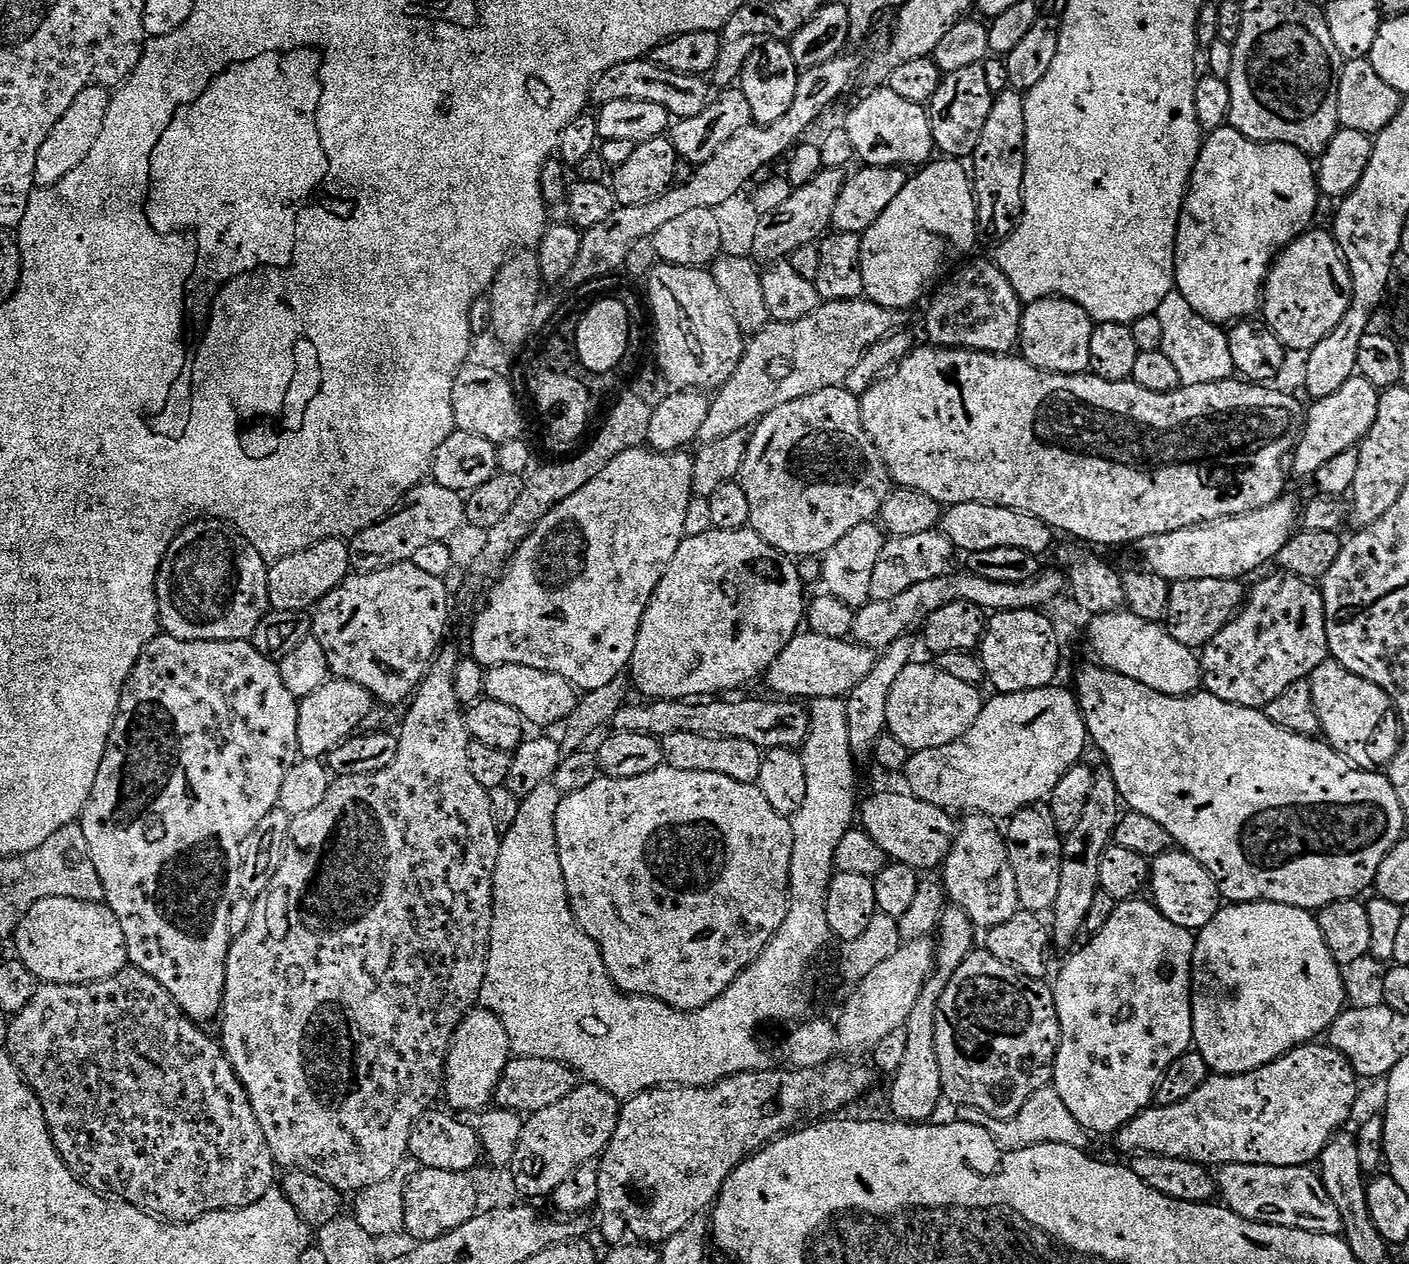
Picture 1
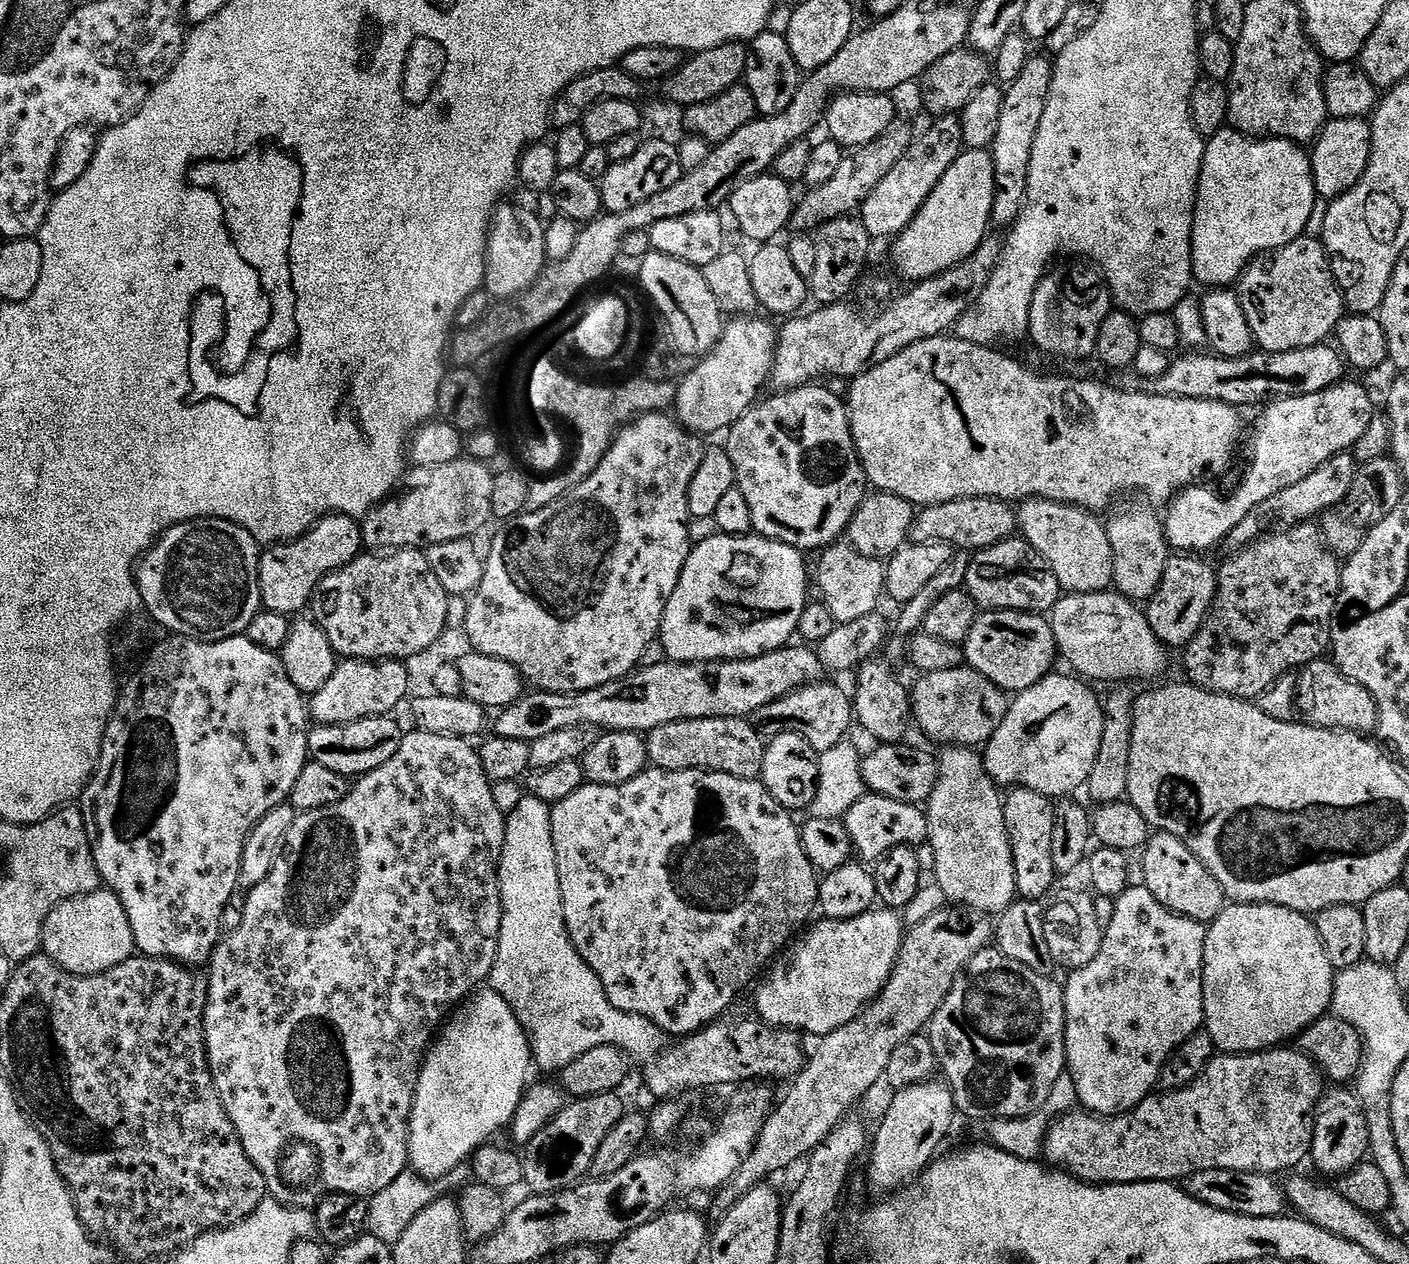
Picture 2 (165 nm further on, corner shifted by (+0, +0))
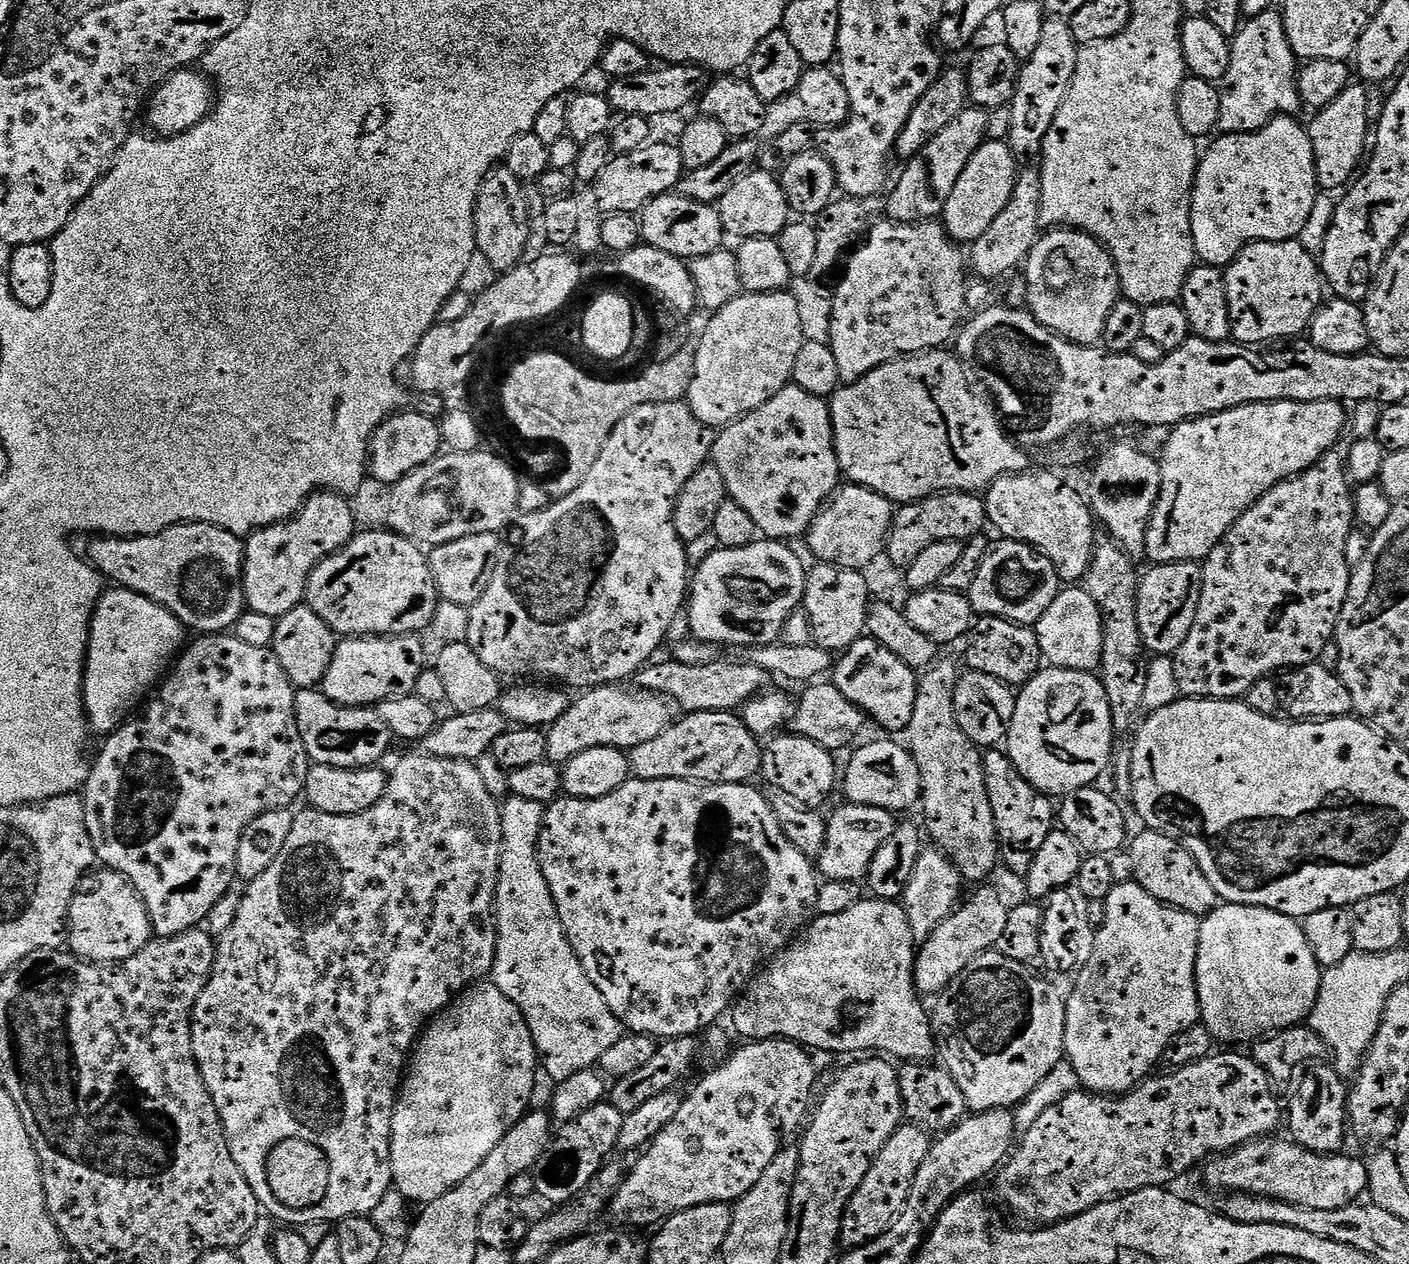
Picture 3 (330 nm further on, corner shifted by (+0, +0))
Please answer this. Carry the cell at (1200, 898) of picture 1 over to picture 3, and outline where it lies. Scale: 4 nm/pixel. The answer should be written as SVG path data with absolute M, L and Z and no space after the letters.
M1140 830L1140 833L1135 836L1136 833L1130 840L1130 848L1132 844L1131 879L1135 883L1140 884L1142 890L1146 890L1146 894L1158 898L1158 902L1168 904L1178 910L1186 910L1190 914L1201 918L1209 916L1217 908L1221 903L1220 895L1214 890L1214 886L1210 886L1210 878L1206 878L1206 874L1202 874L1198 862L1194 862L1194 858L1185 850L1179 840L1170 838L1161 832L1153 832L1151 830Z

